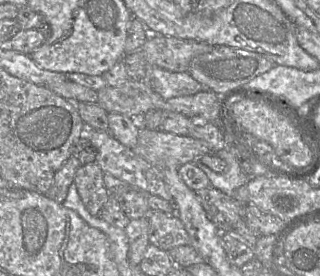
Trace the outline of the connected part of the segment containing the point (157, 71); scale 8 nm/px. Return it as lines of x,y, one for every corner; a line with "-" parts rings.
157,66
151,69
150,87
164,99
194,95
205,90
188,72
171,72

